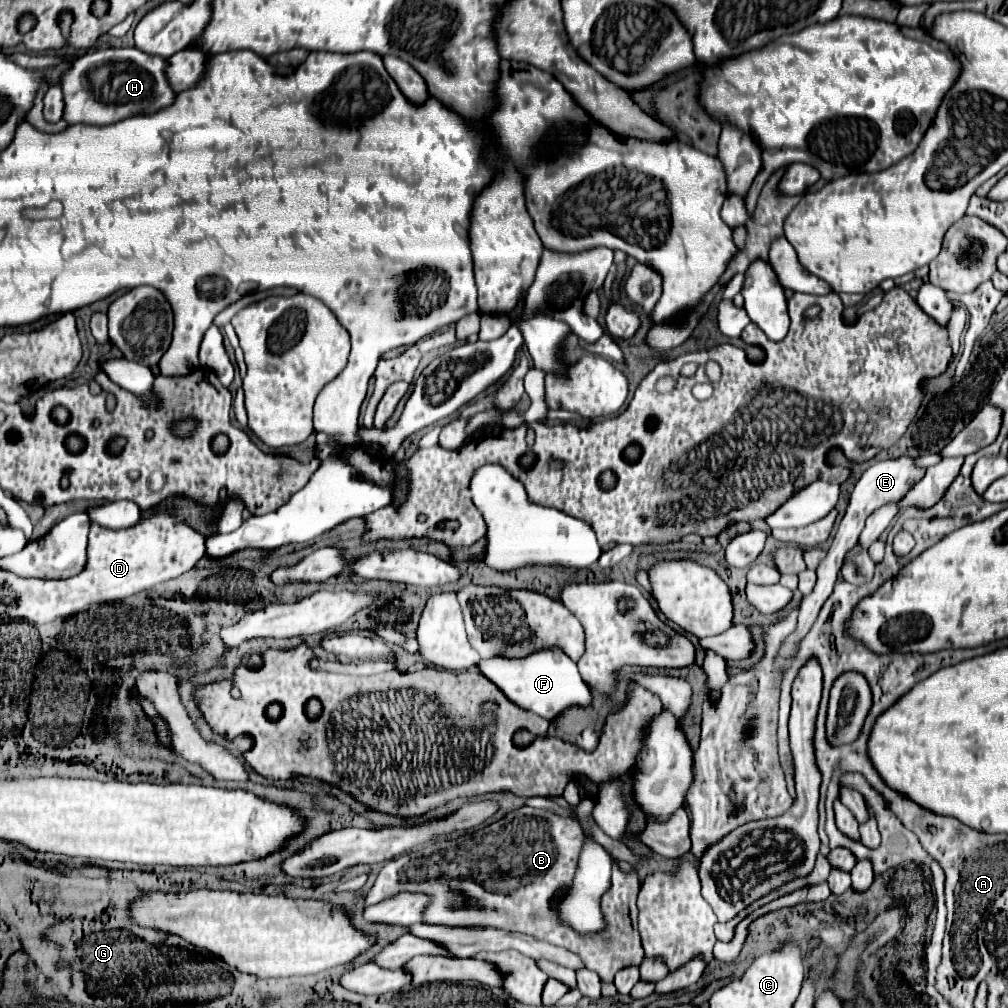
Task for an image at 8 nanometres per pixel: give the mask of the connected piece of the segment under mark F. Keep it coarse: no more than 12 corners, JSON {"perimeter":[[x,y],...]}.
{"perimeter":[[558,648],[482,660],[514,704],[556,720],[592,706],[578,666]]}

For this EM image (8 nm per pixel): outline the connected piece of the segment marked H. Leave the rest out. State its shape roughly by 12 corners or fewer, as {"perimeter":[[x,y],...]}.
{"perimeter":[[138,48],[72,60],[68,124],[108,126],[174,102],[166,60]]}

